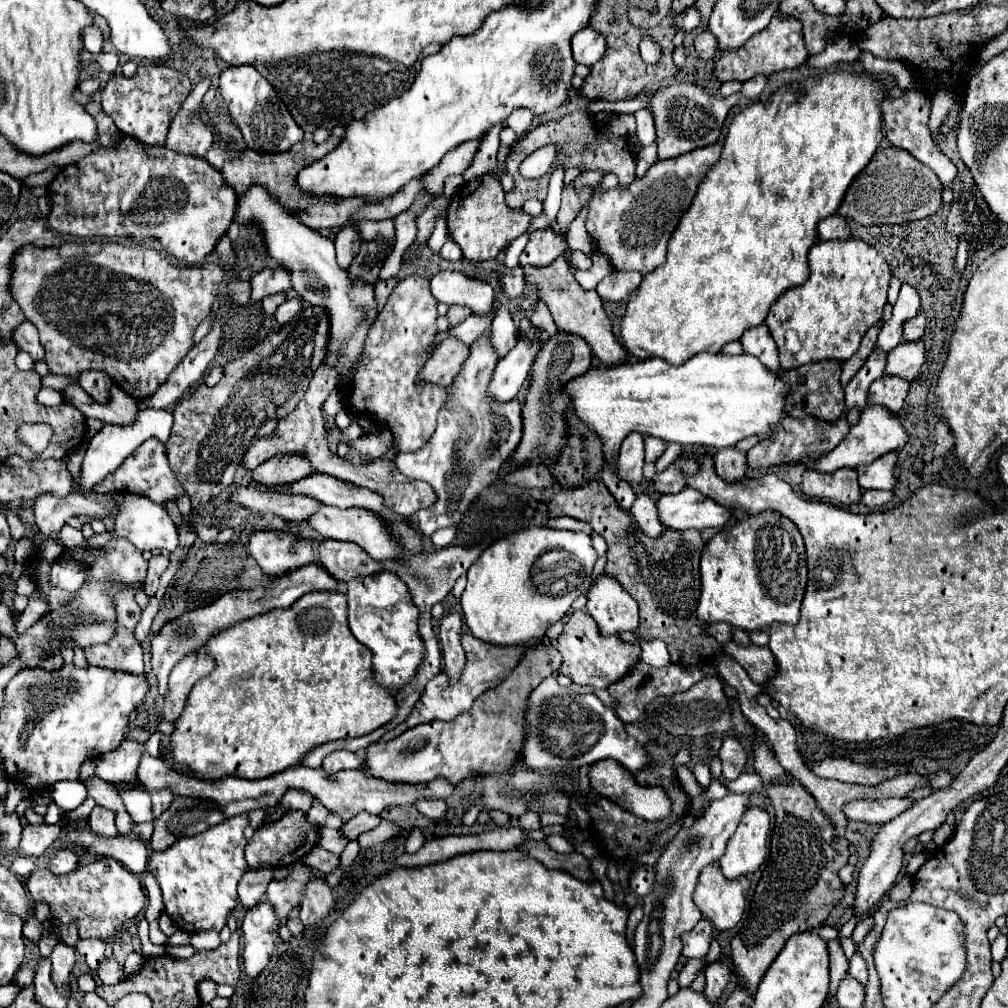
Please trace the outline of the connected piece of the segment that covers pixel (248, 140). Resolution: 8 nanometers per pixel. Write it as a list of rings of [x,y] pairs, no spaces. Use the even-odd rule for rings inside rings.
[[[240,65],[240,67],[228,67],[222,71],[218,81],[220,95],[238,125],[244,143],[258,151],[258,153],[282,153],[288,151],[294,143],[302,141],[304,131],[296,125],[286,105],[278,99],[272,85],[252,67],[252,65]]]

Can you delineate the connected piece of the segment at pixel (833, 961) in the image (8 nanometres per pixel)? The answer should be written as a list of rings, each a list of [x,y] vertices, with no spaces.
[[[838,939],[828,941],[828,953],[830,953],[830,991],[836,993],[838,983],[848,973],[848,961],[844,957],[844,951],[842,951],[842,945]]]

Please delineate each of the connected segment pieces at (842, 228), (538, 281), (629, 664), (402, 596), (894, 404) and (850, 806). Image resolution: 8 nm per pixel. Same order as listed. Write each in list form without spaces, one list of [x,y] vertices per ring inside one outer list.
[[[830,215],[818,223],[818,235],[820,239],[846,239],[850,237],[850,227],[844,217],[840,215]]]
[[[558,257],[548,267],[524,265],[522,269],[524,269],[526,285],[538,289],[538,301],[542,301],[550,309],[550,313],[552,313],[560,331],[580,335],[592,347],[592,353],[598,357],[598,361],[604,363],[604,365],[616,365],[616,363],[624,361],[626,351],[622,349],[622,345],[616,341],[616,337],[612,333],[610,319],[606,317],[606,313],[602,309],[602,299],[598,297],[596,291],[584,291],[576,283],[566,259]]]
[[[572,611],[568,623],[564,625],[562,633],[556,639],[556,649],[562,653],[564,663],[560,673],[570,677],[576,685],[588,685],[596,689],[606,689],[614,685],[618,679],[626,677],[634,665],[640,661],[640,647],[622,641],[616,637],[598,635],[598,625],[586,611]]]
[[[378,571],[378,575],[366,575],[366,579],[352,579],[348,589],[350,631],[372,651],[376,681],[396,693],[416,675],[418,665],[424,661],[424,645],[418,635],[418,607],[414,607],[406,583],[392,571]]]
[[[884,375],[882,379],[876,379],[872,383],[868,401],[886,405],[890,411],[898,413],[902,409],[902,405],[904,405],[908,389],[910,389],[910,383],[906,379],[902,381],[902,379],[894,377],[894,375]]]
[[[852,799],[848,801],[842,811],[848,821],[864,821],[864,823],[878,823],[884,825],[886,821],[898,817],[912,805],[910,799]]]

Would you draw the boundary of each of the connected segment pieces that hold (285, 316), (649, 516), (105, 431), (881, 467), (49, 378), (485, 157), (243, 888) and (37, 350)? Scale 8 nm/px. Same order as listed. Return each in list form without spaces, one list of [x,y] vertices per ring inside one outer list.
[[[294,297],[294,299],[288,299],[288,301],[284,301],[278,309],[276,309],[276,313],[274,313],[274,319],[280,323],[280,325],[284,325],[284,323],[288,323],[288,321],[292,321],[298,313],[302,311],[302,299],[298,299],[298,297]]]
[[[642,493],[640,497],[636,497],[634,507],[632,507],[632,515],[634,515],[634,521],[638,523],[638,529],[644,535],[650,535],[650,539],[658,539],[658,535],[662,535],[662,531],[664,531],[658,521],[654,503],[656,501],[650,495]]]
[[[150,407],[140,411],[140,415],[130,425],[104,425],[102,431],[96,433],[88,443],[88,449],[86,449],[86,455],[84,455],[84,461],[80,467],[80,477],[72,479],[76,491],[78,493],[92,491],[94,485],[102,483],[106,479],[106,475],[116,471],[122,465],[122,461],[138,445],[142,445],[148,437],[158,437],[162,443],[166,443],[166,439],[170,437],[170,429],[172,429],[172,413],[166,409],[150,409]]]
[[[886,453],[880,459],[876,459],[870,465],[860,465],[858,467],[858,483],[860,487],[866,489],[894,489],[896,485],[896,461],[898,461],[898,453]]]
[[[46,375],[41,377],[41,384],[43,387],[51,387],[58,391],[64,390],[68,385],[72,383],[78,383],[78,375],[66,376],[66,375]]]
[[[492,127],[488,133],[486,133],[486,139],[482,141],[478,153],[474,155],[474,163],[472,167],[468,167],[462,177],[464,181],[470,181],[470,179],[476,179],[478,175],[482,173],[488,173],[494,165],[496,165],[496,153],[498,153],[498,145],[500,145],[500,127]]]
[[[272,867],[248,871],[238,883],[238,899],[244,909],[252,909],[266,899],[266,887],[272,881]]]
[[[24,321],[22,325],[18,325],[12,339],[18,345],[18,349],[28,351],[34,361],[44,361],[44,347],[40,345],[38,331],[30,321]]]

